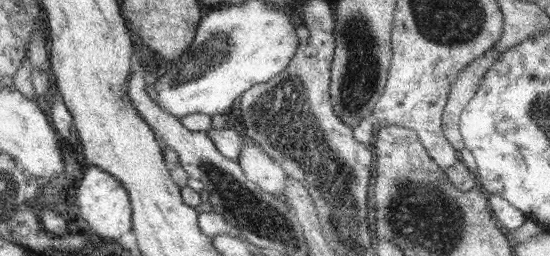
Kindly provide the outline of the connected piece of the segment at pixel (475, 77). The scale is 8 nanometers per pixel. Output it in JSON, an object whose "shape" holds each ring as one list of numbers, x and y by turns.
{"shape":[[494,50,484,53,484,57,480,57,478,61,474,61,472,65,468,65,464,71,460,72,451,85,448,101,442,114,442,130,446,140,458,151,465,147,459,129,461,113,475,96,484,74,499,61,500,55,501,53,496,53]]}

